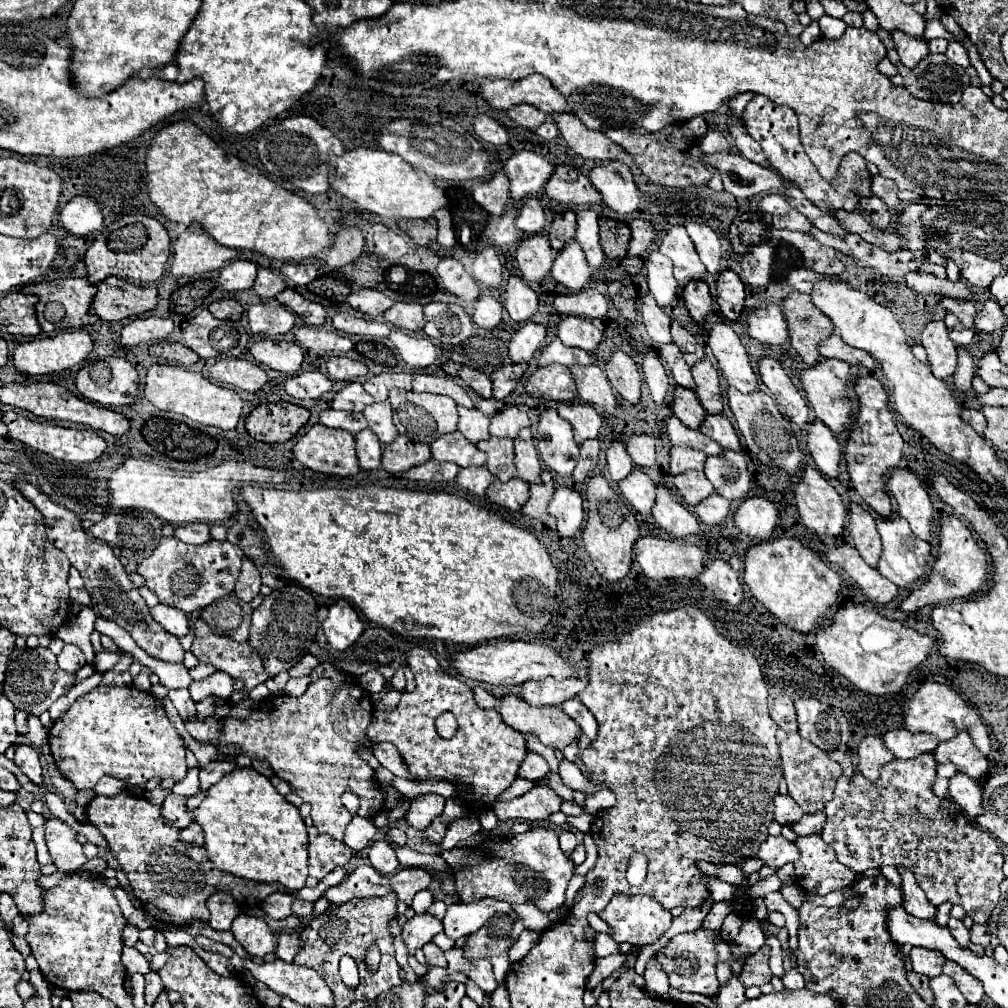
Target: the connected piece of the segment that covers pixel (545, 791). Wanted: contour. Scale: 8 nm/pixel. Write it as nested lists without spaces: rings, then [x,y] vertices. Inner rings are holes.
[[[532,788],[526,794],[512,798],[508,802],[498,802],[492,806],[498,820],[518,820],[524,818],[528,822],[548,820],[554,812],[560,812],[562,798],[552,788]]]

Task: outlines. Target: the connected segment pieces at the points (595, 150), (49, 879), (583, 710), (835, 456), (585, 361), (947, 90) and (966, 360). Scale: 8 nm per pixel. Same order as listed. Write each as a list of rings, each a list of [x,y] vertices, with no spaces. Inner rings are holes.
[[[556,114],[556,116],[552,116],[552,120],[556,122],[556,126],[558,126],[562,138],[568,142],[568,146],[582,158],[588,158],[588,160],[594,160],[600,164],[608,164],[608,162],[616,160],[616,156],[622,152],[622,148],[616,142],[612,142],[602,130],[592,130],[592,128],[584,126],[578,116]]]
[[[56,871],[55,873],[48,875],[48,876],[42,876],[40,877],[40,880],[38,880],[38,884],[42,886],[45,890],[52,888],[54,886],[57,886],[59,884],[59,881],[68,875],[72,875],[75,872],[63,872],[63,871]]]
[[[578,696],[566,700],[566,702],[562,704],[562,710],[564,710],[570,718],[574,718],[574,720],[578,722],[578,726],[582,728],[582,732],[584,732],[590,740],[596,740],[596,736],[598,736],[598,722],[596,722],[596,718],[592,716],[592,712],[578,700]]]
[[[814,420],[808,430],[808,450],[822,474],[828,478],[840,476],[842,446],[830,428],[820,420]]]
[[[558,338],[552,342],[552,344],[548,344],[548,346],[544,346],[542,348],[542,352],[540,352],[540,356],[538,356],[538,362],[542,364],[542,366],[548,366],[548,364],[562,364],[562,366],[574,366],[574,364],[578,364],[578,366],[588,366],[588,364],[592,364],[594,360],[592,360],[592,356],[588,354],[588,352],[584,352],[584,350],[574,350],[574,348],[568,348],[568,346],[564,346]]]
[[[928,54],[916,68],[896,64],[904,78],[904,86],[920,100],[942,104],[958,104],[964,88],[970,86],[970,76],[958,64],[952,64],[944,54]]]
[[[958,348],[958,366],[954,372],[954,388],[958,392],[966,392],[972,386],[972,378],[976,374],[976,360],[966,348]]]

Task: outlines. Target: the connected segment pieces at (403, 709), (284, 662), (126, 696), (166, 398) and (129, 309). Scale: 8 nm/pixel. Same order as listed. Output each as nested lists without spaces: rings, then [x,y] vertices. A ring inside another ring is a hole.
[[[412,648],[410,666],[416,680],[414,692],[404,692],[398,708],[392,714],[374,710],[372,728],[368,736],[372,742],[392,742],[404,762],[410,766],[410,780],[450,780],[464,782],[470,790],[464,798],[466,806],[490,806],[518,776],[518,766],[526,756],[526,740],[520,732],[510,728],[498,710],[484,710],[474,702],[468,682],[448,674],[438,660],[424,648]],[[442,712],[454,712],[458,732],[454,738],[444,740],[436,732],[436,718]]]
[[[284,586],[282,590],[272,590],[272,594],[268,594],[264,602],[254,610],[248,646],[258,652],[270,676],[294,668],[308,654],[308,648],[320,628],[316,610],[318,604],[314,596],[298,586]]]
[[[98,686],[92,692],[80,696],[64,716],[60,716],[48,732],[48,744],[52,758],[60,772],[78,788],[94,788],[104,776],[116,776],[126,782],[126,786],[144,786],[150,778],[170,778],[180,782],[186,778],[186,746],[182,736],[176,732],[174,724],[168,720],[164,706],[150,692],[142,692],[134,686]]]
[[[154,364],[146,376],[144,396],[160,410],[178,412],[178,414],[184,414],[198,424],[216,426],[220,430],[234,430],[240,416],[242,416],[242,398],[234,390],[212,384],[210,380],[202,378],[202,374],[182,370],[180,366]]]
[[[106,278],[98,284],[90,312],[102,320],[114,322],[152,310],[158,304],[156,288],[142,288],[122,278]]]

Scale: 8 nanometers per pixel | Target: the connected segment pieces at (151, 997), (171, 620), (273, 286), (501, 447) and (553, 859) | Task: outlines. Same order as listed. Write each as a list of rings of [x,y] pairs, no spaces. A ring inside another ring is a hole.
[[[148,972],[144,978],[146,978],[146,992],[144,992],[146,994],[146,1004],[152,1006],[158,998],[158,994],[164,990],[164,984],[162,984],[158,972]]]
[[[158,604],[154,608],[150,608],[154,620],[164,626],[168,632],[172,632],[174,636],[182,638],[184,634],[188,634],[188,616],[184,612],[180,612],[178,608],[166,606],[166,604]]]
[[[260,268],[258,270],[256,282],[254,282],[254,292],[260,298],[274,298],[284,288],[286,288],[286,282],[278,274],[274,274],[274,272],[266,270],[266,268]]]
[[[490,438],[478,444],[480,450],[488,456],[488,470],[498,476],[500,482],[508,482],[516,476],[514,464],[514,444],[508,438]]]
[[[534,826],[524,834],[514,838],[494,840],[490,838],[486,846],[464,846],[450,848],[440,854],[454,870],[456,888],[462,902],[476,902],[482,898],[504,900],[510,904],[536,904],[542,912],[552,912],[564,904],[564,890],[572,878],[574,862],[564,856],[558,846],[558,836],[550,828]],[[472,858],[470,866],[462,866],[460,860]]]

